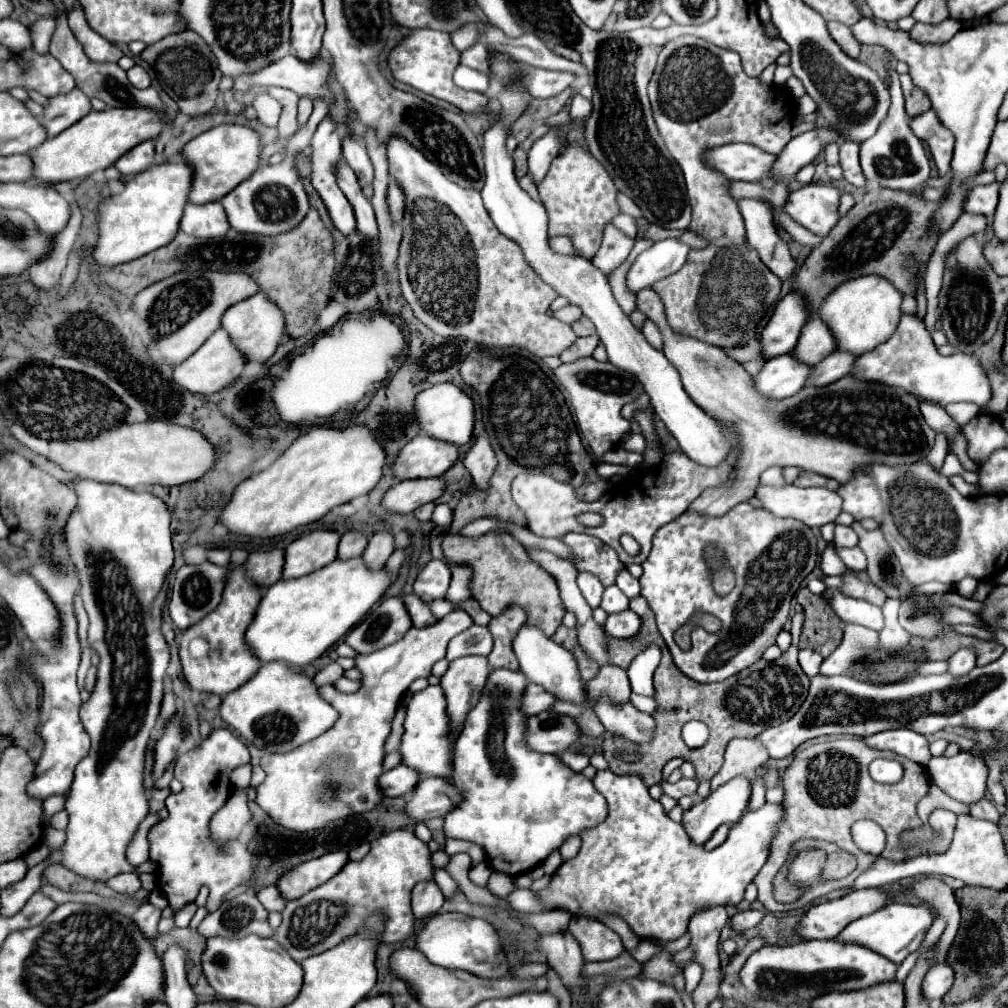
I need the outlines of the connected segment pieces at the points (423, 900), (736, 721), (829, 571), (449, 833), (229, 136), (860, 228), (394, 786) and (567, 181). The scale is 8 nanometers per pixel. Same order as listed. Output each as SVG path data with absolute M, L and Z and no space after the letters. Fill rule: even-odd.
M418 883L412 891L412 911L416 919L428 919L438 915L444 905L444 895L436 883Z
M642 595L632 599L632 611L642 619L642 627L640 627L638 635L634 635L632 639L618 639L618 641L608 637L608 657L612 663L628 669L628 665L632 663L632 657L636 657L636 653L640 653L640 649L646 649L648 645L660 647L662 661L654 673L654 689L656 689L654 699L660 705L660 713L654 717L656 719L656 733L654 733L654 739L650 743L630 747L628 741L624 741L620 737L616 739L614 735L604 741L604 757L606 757L612 773L616 773L616 775L640 775L644 785L652 787L654 783L660 783L662 767L670 759L684 757L686 761L690 761L696 767L696 779L698 781L710 779L722 767L724 749L726 749L730 739L758 735L764 729L768 729L768 725L778 725L780 721L786 721L788 717L792 717L798 711L798 707L804 703L804 697L808 695L810 681L798 665L798 643L804 622L803 612L795 613L792 617L790 632L798 633L792 633L793 640L790 649L780 659L776 659L774 663L760 659L750 669L744 669L740 675L734 675L722 683L716 683L716 685L704 689L696 681L686 679L686 675L680 673L676 669L676 665L672 663L668 647L658 633L654 613ZM692 719L704 721L710 729L708 743L696 751L688 749L686 743L682 741L682 735L680 735L682 725L686 725ZM618 751L620 753L636 753L636 755L640 755L640 759L634 763L622 761L616 757Z
M828 543L828 547L826 547L826 549L824 549L824 553L822 553L820 569L822 569L822 573L824 573L824 575L842 575L842 573L850 571L850 569L842 563L842 559L838 557L836 547L834 547L832 543Z
M492 669L488 681L480 693L480 701L468 713L462 733L454 747L454 783L464 793L464 801L448 813L444 833L448 839L464 839L476 843L484 849L486 861L494 871L508 871L508 877L516 877L532 871L536 865L560 849L560 845L572 837L580 835L586 829L592 829L604 821L608 815L606 799L596 791L594 783L586 779L582 773L574 773L564 765L556 755L542 755L526 745L526 729L528 715L520 709L520 699L528 679L522 671L510 669ZM496 739L504 739L502 751L498 751Z
M222 123L200 137L192 139L184 151L182 159L188 159L188 163L194 169L194 181L190 191L190 203L204 205L210 201L220 201L224 193L230 193L240 181L248 179L260 165L260 133L256 133L252 127L246 125L234 125L234 123Z
M874 189L864 193L862 199L838 221L830 235L812 249L810 257L798 271L796 291L806 297L810 309L816 313L826 295L840 283L876 273L886 277L900 293L916 297L920 279L914 273L910 259L922 265L928 263L938 241L938 233L932 223L938 205L940 203L926 201L922 195L912 195L908 191Z
M400 765L392 771L386 771L380 777L380 789L384 791L386 797L400 797L410 793L418 785L418 781L420 781L420 775L414 769Z
M568 143L566 151L552 161L544 181L540 181L538 193L550 221L548 235L570 237L574 241L574 247L582 253L582 257L592 259L600 249L606 225L620 213L616 201L618 189L608 171L592 157L588 149L584 149L578 143Z

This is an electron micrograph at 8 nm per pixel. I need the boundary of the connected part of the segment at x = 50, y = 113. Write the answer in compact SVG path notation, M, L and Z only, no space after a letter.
M72 89L72 93L60 93L48 99L48 103L44 105L42 127L46 129L46 135L50 139L86 117L90 111L90 99L80 89Z

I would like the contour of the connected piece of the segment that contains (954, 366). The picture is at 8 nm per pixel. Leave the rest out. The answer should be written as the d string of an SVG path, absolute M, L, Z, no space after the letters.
M902 315L894 337L880 343L876 349L862 353L856 361L854 373L864 377L866 381L878 381L886 385L896 385L914 395L918 401L930 401L940 407L948 403L968 401L980 407L982 413L988 411L988 403L992 399L990 381L986 377L984 367L980 365L976 355L954 353L944 357L936 351L930 333L926 331L924 321L916 319L916 315Z

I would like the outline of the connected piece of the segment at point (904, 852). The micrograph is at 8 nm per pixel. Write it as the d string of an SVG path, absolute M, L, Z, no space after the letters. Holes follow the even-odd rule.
M836 739L836 741L816 743L804 751L798 751L792 765L786 769L782 783L786 787L786 795L782 801L784 817L778 825L776 839L772 841L770 857L768 857L766 865L762 867L762 871L754 879L754 883L758 887L758 901L762 905L782 905L774 899L772 881L774 881L776 873L780 871L780 867L788 861L790 847L798 839L828 839L828 843L834 843L840 849L844 849L856 857L858 867L854 869L854 873L850 873L846 879L840 879L840 881L828 881L828 885L824 885L824 889L828 889L828 891L850 887L854 883L854 879L876 861L876 857L862 853L852 841L850 827L852 827L852 823L856 823L860 819L870 819L884 829L886 849L882 855L886 859L894 859L894 861L916 857L916 853L924 853L928 849L934 849L934 853L942 853L948 849L948 845L952 841L952 833L956 827L956 815L952 811L936 809L930 815L930 827L938 833L938 837L934 837L932 841L926 841L926 843L920 841L914 847L906 847L902 843L904 831L914 831L914 829L922 827L922 823L916 815L916 803L924 795L928 795L928 789L930 789L928 769L902 757L902 755L896 755L892 751L870 749L862 743L862 739ZM878 757L896 759L904 767L904 777L896 785L880 785L870 779L868 765Z

